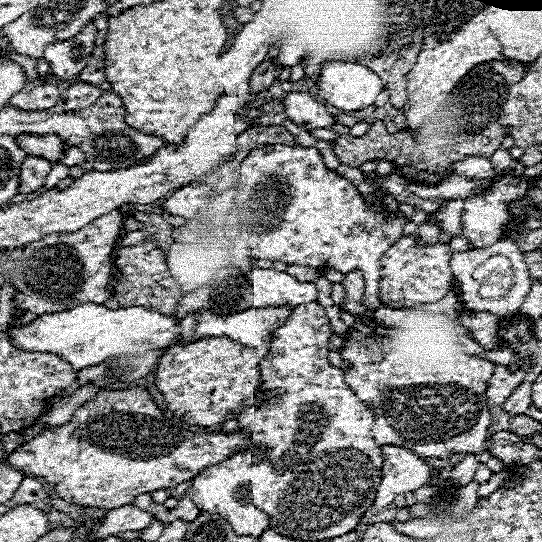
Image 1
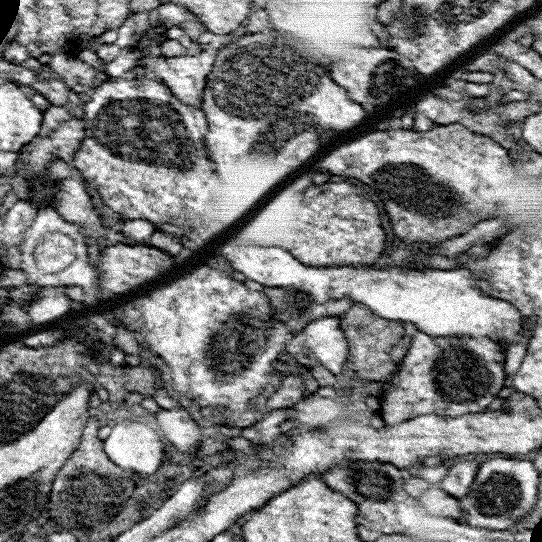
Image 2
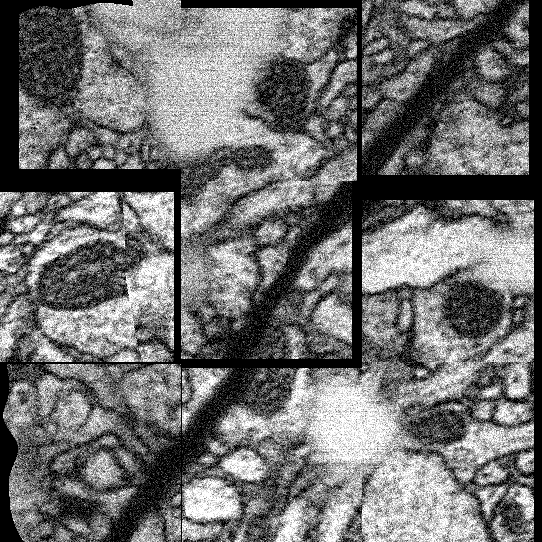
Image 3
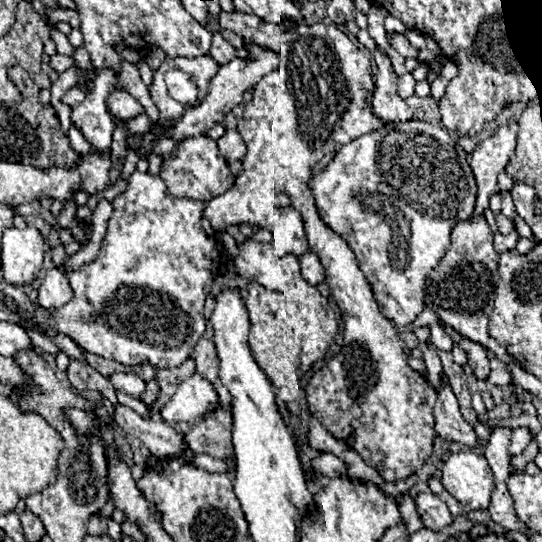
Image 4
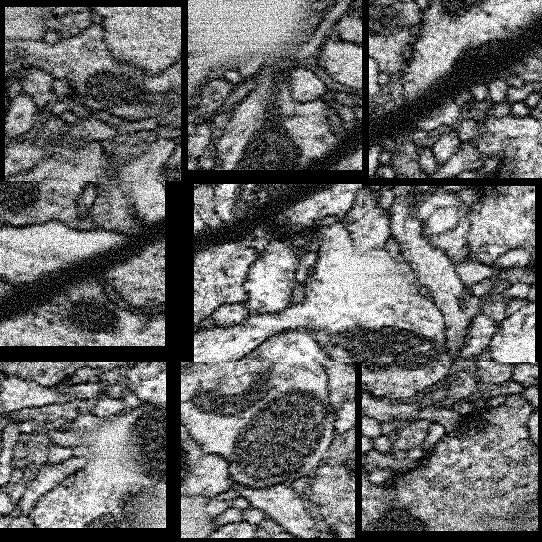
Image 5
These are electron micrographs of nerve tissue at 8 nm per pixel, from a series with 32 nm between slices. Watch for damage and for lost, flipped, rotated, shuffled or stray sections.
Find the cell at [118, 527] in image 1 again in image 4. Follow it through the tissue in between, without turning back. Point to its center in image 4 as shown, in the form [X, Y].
[434, 365]

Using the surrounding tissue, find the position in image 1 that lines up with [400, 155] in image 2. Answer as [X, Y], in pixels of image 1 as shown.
[159, 464]

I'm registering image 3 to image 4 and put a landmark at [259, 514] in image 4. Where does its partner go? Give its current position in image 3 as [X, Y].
[447, 260]

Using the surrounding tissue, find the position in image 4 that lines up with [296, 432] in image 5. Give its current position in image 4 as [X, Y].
[418, 156]

